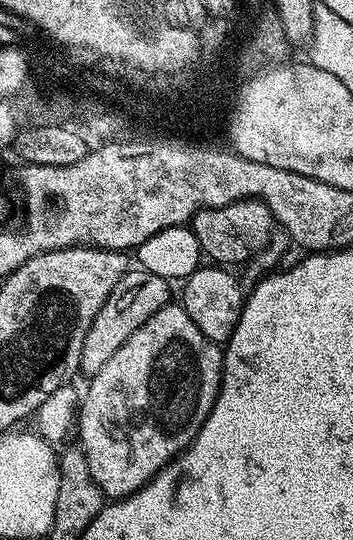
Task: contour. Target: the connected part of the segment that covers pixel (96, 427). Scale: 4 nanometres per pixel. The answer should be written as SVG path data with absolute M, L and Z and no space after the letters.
M178 304L153 314L134 333L135 330L120 344L96 377L90 378L88 385L91 386L82 394L77 414L78 448L83 450L89 473L107 499L132 497L137 490L154 481L191 446L219 398L220 346L209 341Z

